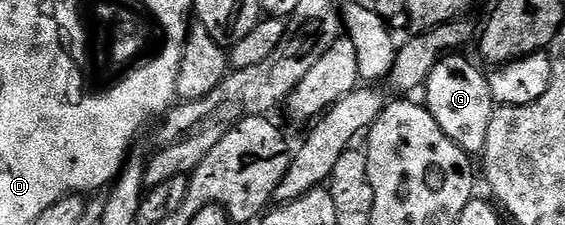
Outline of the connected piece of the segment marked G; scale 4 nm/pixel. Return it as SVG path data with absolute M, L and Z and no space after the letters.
M445 56L429 72L425 93L427 111L437 120L441 132L453 140L466 154L482 155L485 136L489 132L489 120L497 107L489 96L487 74L479 71L473 63L463 56Z

